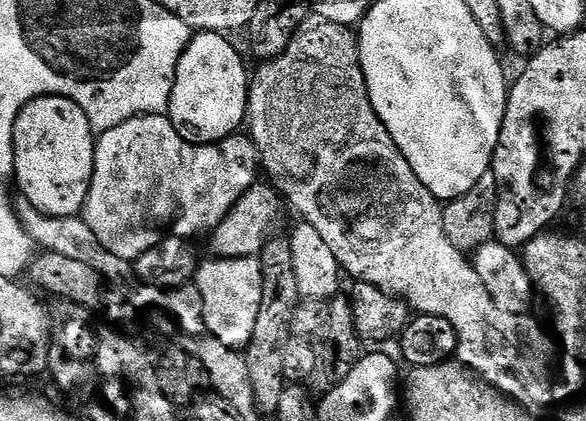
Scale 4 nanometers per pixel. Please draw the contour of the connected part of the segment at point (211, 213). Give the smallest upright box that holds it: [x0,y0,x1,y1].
[81,113,260,263]

